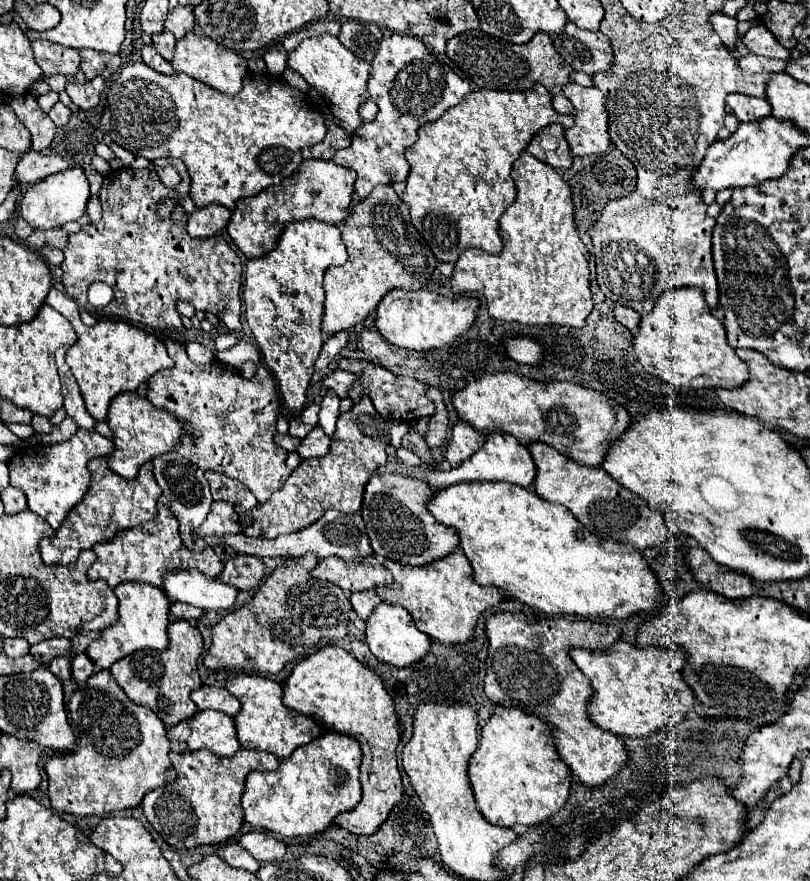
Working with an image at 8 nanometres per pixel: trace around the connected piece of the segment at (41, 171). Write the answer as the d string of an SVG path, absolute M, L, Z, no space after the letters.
M27 150L21 156L21 162L17 164L17 184L35 184L37 180L65 172L73 166L73 160L69 156L55 156L55 154L39 154L35 150Z

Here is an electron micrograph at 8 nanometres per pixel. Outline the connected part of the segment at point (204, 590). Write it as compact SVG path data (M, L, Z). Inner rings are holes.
M199 570L167 572L161 588L171 602L185 602L201 610L227 610L237 598L237 588L209 578Z

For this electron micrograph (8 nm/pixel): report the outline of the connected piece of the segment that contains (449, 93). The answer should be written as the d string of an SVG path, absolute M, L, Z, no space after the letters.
M391 34L383 38L379 50L371 62L369 94L379 106L379 114L373 122L359 126L353 134L353 142L345 150L337 150L333 162L357 172L355 192L369 192L379 184L403 182L409 174L405 162L405 150L417 140L417 130L431 120L437 120L447 108L457 106L471 86L461 80L449 66L441 64L419 38Z

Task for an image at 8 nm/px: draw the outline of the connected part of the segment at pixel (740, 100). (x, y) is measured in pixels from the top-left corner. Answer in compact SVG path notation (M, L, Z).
M729 94L727 104L731 106L731 110L735 112L735 116L741 122L761 120L771 114L771 106L763 98L753 98L753 96L745 96L745 94Z

